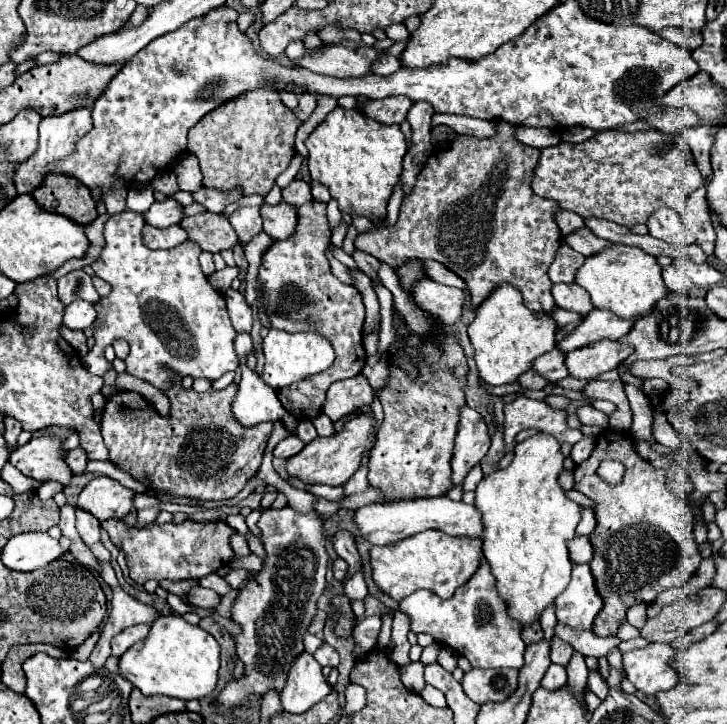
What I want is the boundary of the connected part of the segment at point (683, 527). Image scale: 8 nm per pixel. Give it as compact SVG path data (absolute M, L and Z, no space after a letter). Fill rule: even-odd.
M604 430L598 436L596 448L592 450L590 458L584 460L574 468L574 480L576 490L586 494L596 502L596 530L590 534L590 542L594 546L594 562L590 564L592 574L596 578L596 588L604 600L604 608L600 610L598 618L594 620L594 634L596 636L614 636L618 630L618 624L626 618L626 610L634 604L652 604L656 594L660 594L666 588L682 586L688 582L688 578L698 570L702 556L694 542L694 512L688 504L688 500L676 492L672 492L666 484L664 470L654 468L650 462L638 456L638 452L632 448L632 436L628 432L616 432L616 430ZM602 460L620 460L626 466L626 474L620 484L612 486L606 480L598 476L598 466Z

